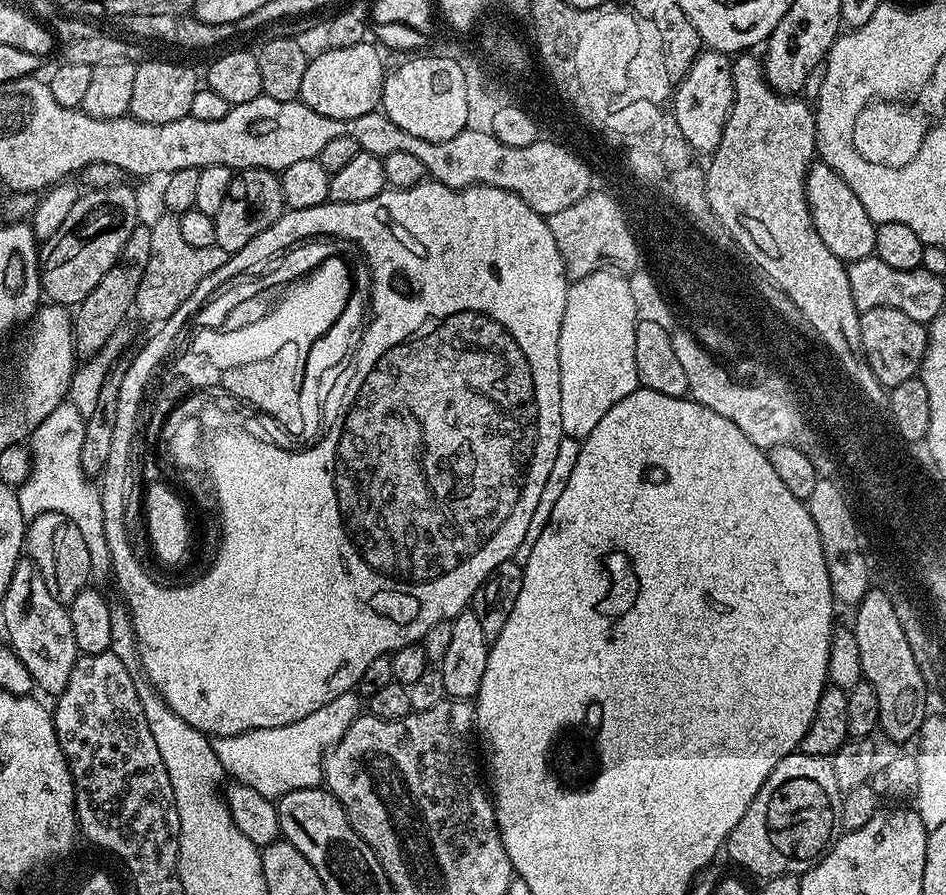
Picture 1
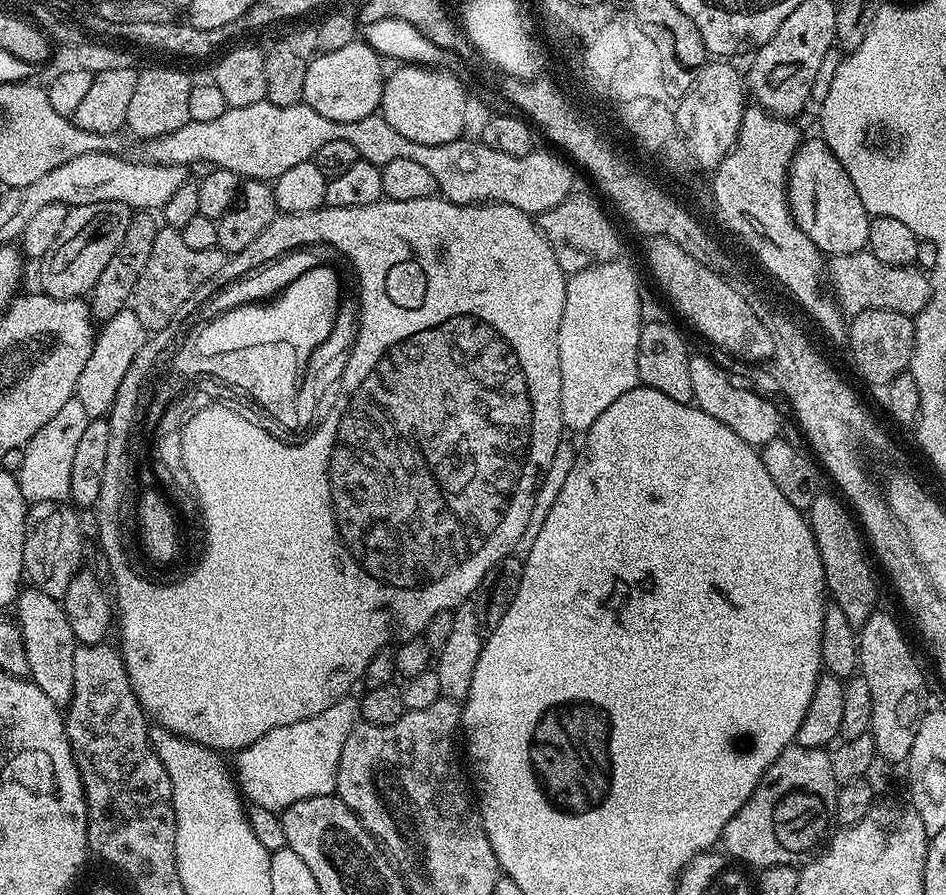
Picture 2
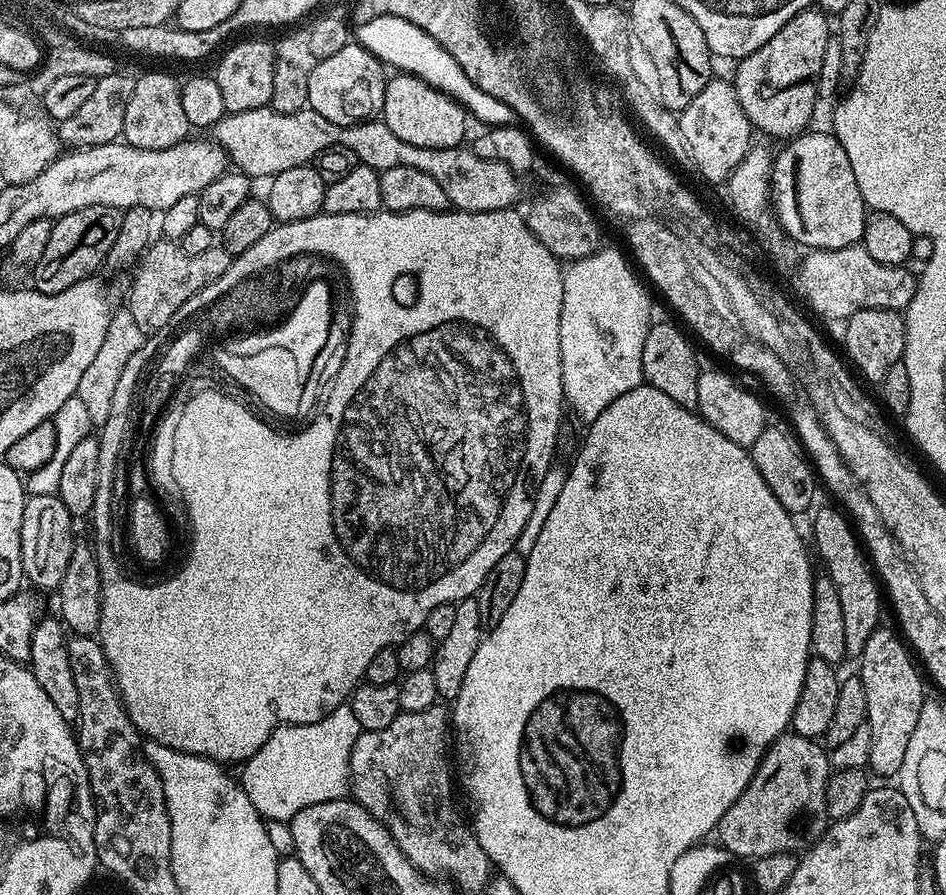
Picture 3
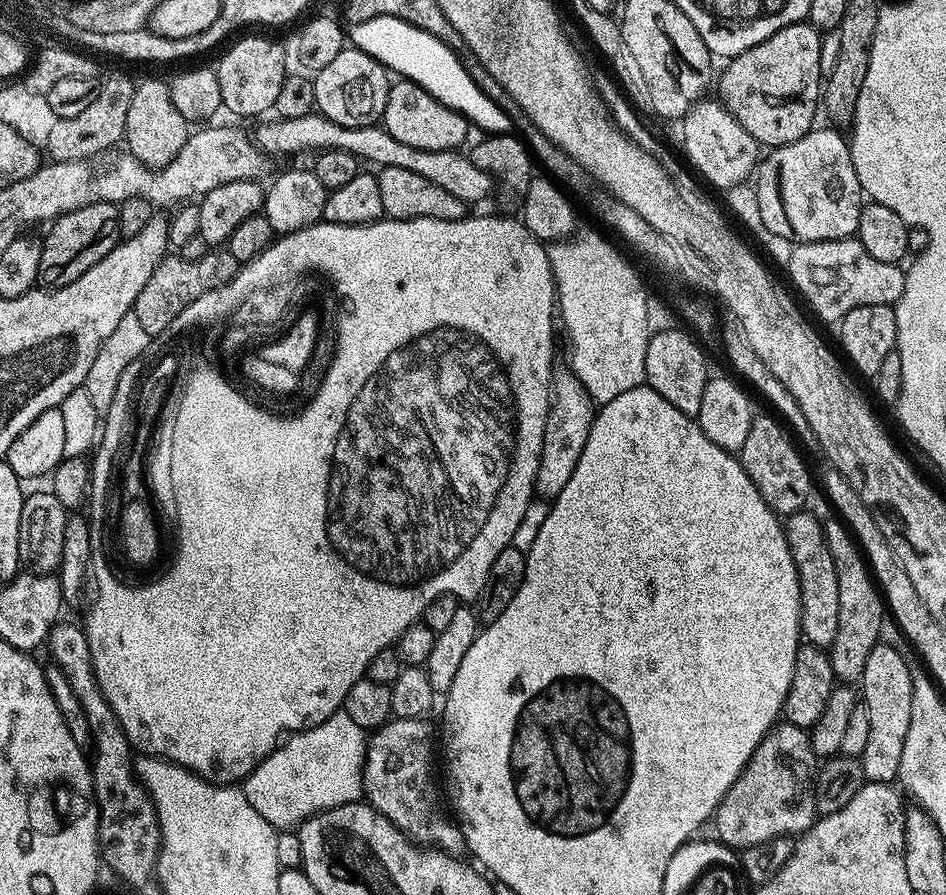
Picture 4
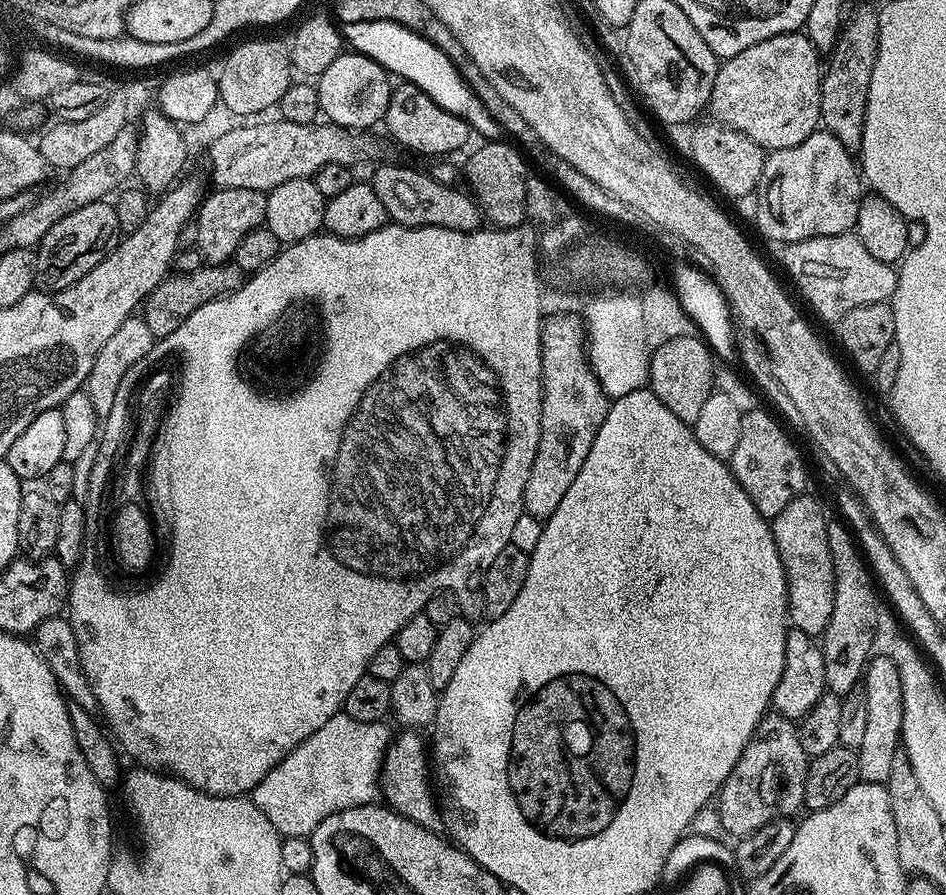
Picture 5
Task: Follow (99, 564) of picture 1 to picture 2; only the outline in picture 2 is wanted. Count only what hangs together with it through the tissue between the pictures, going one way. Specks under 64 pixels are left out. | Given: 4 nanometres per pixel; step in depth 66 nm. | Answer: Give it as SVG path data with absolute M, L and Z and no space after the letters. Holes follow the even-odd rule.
M76 397L67 400L50 418L37 434L31 436L22 450L22 464L16 472L19 489L25 503L33 504L38 501L58 501L63 503L70 498L71 460L74 459L75 447L82 438L86 426L90 422L86 409Z

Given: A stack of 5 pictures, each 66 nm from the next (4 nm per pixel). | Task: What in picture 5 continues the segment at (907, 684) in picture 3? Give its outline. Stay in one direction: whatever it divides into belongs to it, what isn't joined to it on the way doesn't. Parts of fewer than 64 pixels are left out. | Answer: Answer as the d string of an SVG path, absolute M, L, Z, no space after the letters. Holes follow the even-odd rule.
M873 655L864 669L862 690L866 694L866 731L862 746L856 752L860 778L866 784L887 785L894 758L901 751L902 737L902 678L898 666L894 666L891 655Z

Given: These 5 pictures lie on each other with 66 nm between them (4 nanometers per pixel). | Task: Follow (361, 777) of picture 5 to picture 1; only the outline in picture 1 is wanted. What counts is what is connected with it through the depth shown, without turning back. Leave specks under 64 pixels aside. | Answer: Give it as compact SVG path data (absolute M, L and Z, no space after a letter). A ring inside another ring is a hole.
M350 691L338 694L338 698L314 710L314 714L286 726L255 728L237 736L217 736L212 745L218 752L218 762L222 762L225 773L234 778L235 783L245 784L269 798L279 798L290 790L318 788L324 784L324 757L328 755L328 749L344 737L360 715L361 697Z

